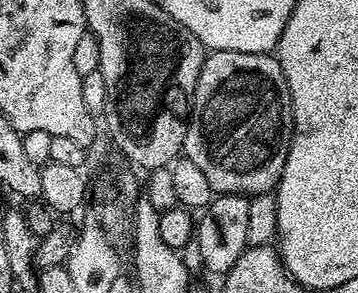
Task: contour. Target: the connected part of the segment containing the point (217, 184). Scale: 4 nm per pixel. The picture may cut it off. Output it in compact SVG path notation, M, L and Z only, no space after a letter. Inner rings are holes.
M209 51L206 54L189 105L183 155L195 161L195 166L207 177L213 192L246 197L272 192L281 180L293 132L291 93L283 77L281 62L276 57L269 53L234 51Z

